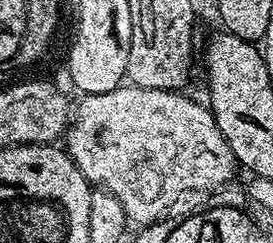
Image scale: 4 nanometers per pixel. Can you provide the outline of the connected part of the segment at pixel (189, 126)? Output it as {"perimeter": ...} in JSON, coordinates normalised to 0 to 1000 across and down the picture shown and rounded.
{"perimeter":[[[469,342],[385,387],[308,391],[278,444],[271,432],[238,547],[238,621],[322,757],[414,798],[414,815],[458,848],[458,881],[484,926],[535,930],[608,909],[626,868],[641,868],[656,897],[703,885],[755,807],[824,770],[861,724],[861,638],[839,617],[824,551],[810,551],[769,440],[670,391],[685,387],[505,362]]]}

